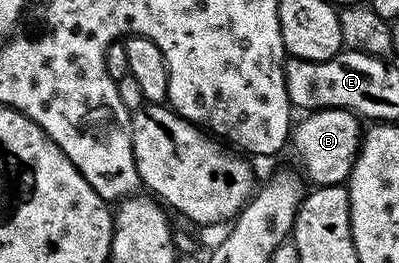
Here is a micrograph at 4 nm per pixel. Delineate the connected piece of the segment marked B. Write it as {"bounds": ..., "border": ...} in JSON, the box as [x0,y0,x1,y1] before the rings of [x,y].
{"bounds":[292,108,364,186],"border":[[[328,108],[311,111],[302,118],[299,124],[297,121],[293,125],[292,148],[294,144],[294,152],[302,163],[301,171],[305,179],[309,183],[311,180],[311,185],[314,186],[345,185],[358,157],[358,149],[362,147],[364,128],[363,125],[358,125],[359,117],[346,108]]]}

